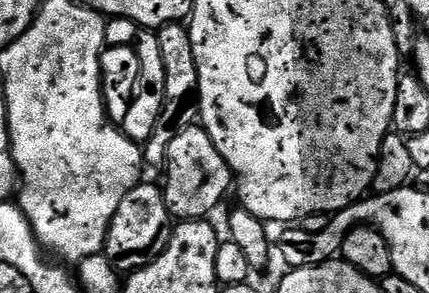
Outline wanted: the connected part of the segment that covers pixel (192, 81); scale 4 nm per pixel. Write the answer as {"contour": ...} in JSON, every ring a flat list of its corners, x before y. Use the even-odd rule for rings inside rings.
{"contour":[[184,23,168,24,156,29,159,49,162,51,163,68,166,71,166,94,154,132,143,144,143,160,146,165,160,165,165,159,165,151,173,136,190,127,198,119,199,105,197,102,197,71,195,70,195,54,191,50,189,29]]}

